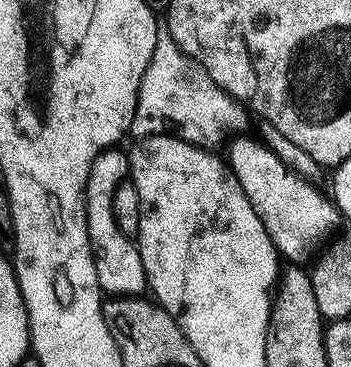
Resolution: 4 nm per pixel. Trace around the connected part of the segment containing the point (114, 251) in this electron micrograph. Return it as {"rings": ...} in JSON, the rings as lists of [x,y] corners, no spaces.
{"rings":[[[116,147],[102,153],[93,163],[93,171],[89,171],[89,183],[87,184],[87,222],[89,223],[89,239],[91,240],[91,250],[95,256],[95,266],[99,276],[99,285],[103,288],[104,294],[116,297],[137,297],[142,298],[148,292],[149,286],[145,275],[145,263],[139,254],[139,246],[134,240],[126,238],[121,233],[121,228],[114,218],[113,201],[117,189],[123,182],[128,180],[131,172],[131,159],[126,152],[122,153],[122,148]]]}

